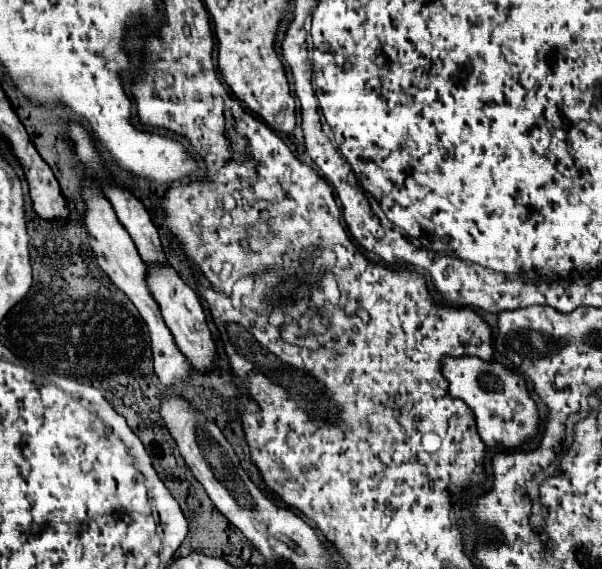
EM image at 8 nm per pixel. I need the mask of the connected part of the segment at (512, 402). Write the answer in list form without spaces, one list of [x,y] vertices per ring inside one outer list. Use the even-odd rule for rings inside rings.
[[[468,355],[444,357],[442,359],[442,375],[448,381],[448,395],[462,399],[474,411],[478,433],[480,433],[482,441],[488,445],[488,449],[492,449],[492,451],[514,449],[514,447],[520,447],[524,441],[528,441],[536,433],[538,411],[536,411],[534,401],[530,399],[530,393],[526,389],[526,381],[520,375],[506,369],[504,365],[500,365],[496,361],[482,361],[478,357],[468,357]]]

